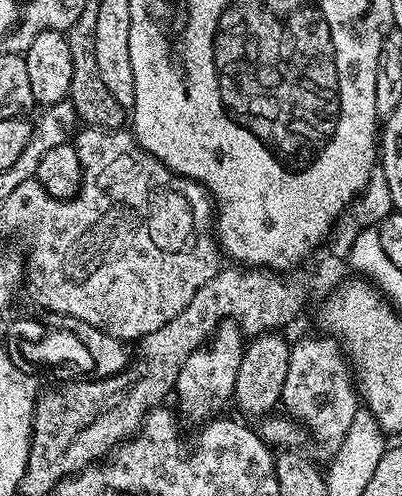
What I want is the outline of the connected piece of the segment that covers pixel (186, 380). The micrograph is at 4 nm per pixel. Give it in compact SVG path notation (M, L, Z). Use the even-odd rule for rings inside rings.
M222 321L213 333L211 340L194 351L187 363L179 371L175 386L175 398L181 404L181 413L190 417L196 423L212 418L213 413L224 401L228 402L233 396L235 375L239 371L241 356L247 341L241 331L241 326L235 321Z

